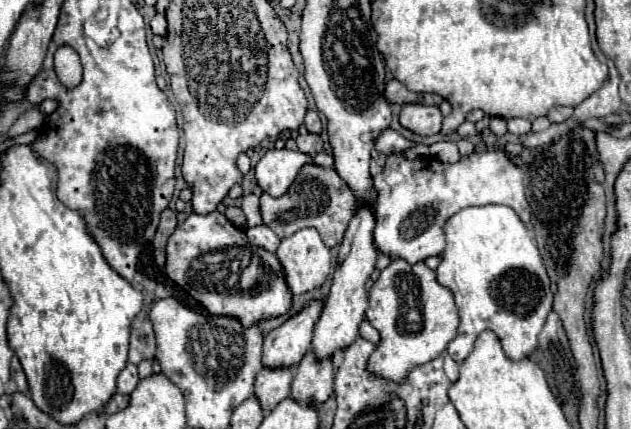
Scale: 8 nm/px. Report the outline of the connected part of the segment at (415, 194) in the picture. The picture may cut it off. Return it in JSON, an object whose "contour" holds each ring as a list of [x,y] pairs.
{"contour":[[[505,151],[471,153],[457,163],[443,163],[435,157],[407,159],[403,153],[391,153],[381,175],[373,181],[379,193],[373,205],[377,217],[375,245],[391,259],[419,263],[431,255],[441,255],[445,249],[445,221],[469,205],[507,205],[531,229],[531,207],[525,197],[523,169]]]}

